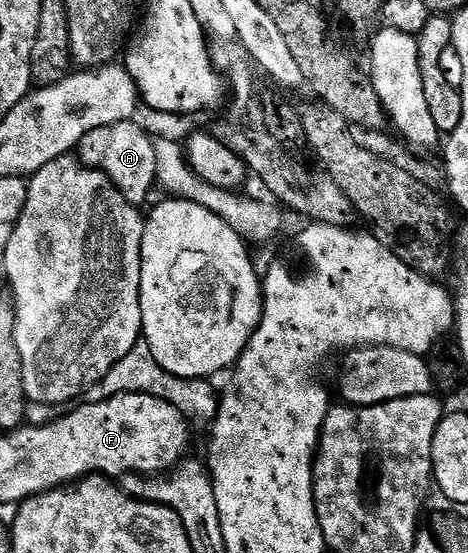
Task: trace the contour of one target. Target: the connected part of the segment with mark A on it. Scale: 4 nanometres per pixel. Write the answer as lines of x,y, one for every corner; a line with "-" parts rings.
135,120
123,121
122,123
110,123
110,127
98,127
90,131
90,135
86,135
80,141
78,156
84,165
105,173
114,183
114,187
122,191
122,195
131,205
140,207
143,206
143,201
151,195
152,188
154,190
157,188
158,182
156,180
156,141
148,138
147,131
136,124

